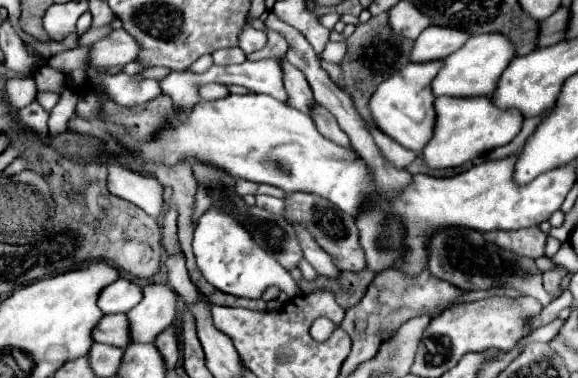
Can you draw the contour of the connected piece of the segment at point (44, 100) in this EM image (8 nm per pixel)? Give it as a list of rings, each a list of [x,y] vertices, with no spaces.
[[[38,92],[36,94],[36,100],[38,100],[38,104],[46,110],[46,112],[50,112],[54,106],[56,106],[56,102],[58,102],[58,94],[54,94],[54,92]]]

